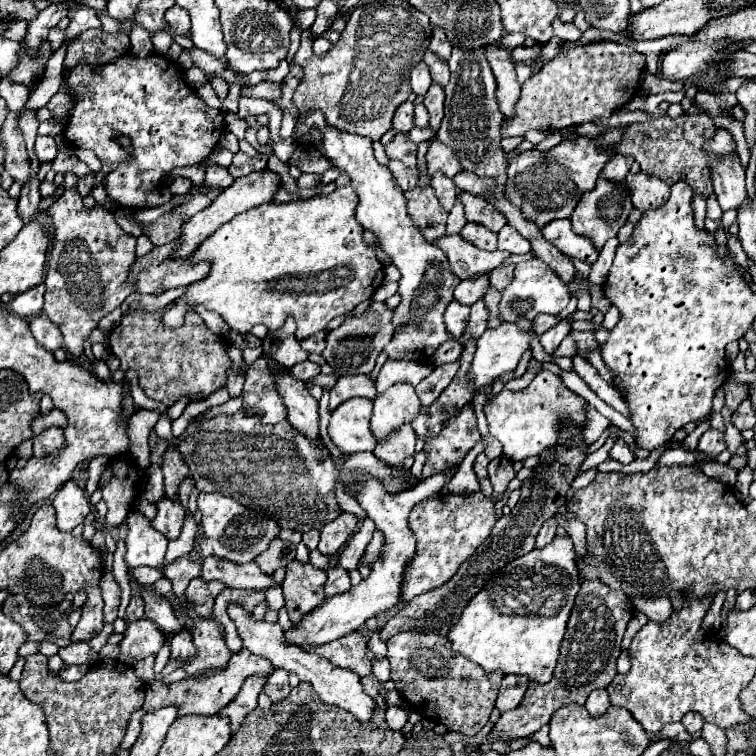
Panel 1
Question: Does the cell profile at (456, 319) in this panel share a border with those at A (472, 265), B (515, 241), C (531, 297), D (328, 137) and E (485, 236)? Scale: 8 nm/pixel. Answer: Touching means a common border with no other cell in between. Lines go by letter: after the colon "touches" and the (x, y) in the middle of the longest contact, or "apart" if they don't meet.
A: apart
B: apart
C: apart
D: touches (443, 320)
E: apart

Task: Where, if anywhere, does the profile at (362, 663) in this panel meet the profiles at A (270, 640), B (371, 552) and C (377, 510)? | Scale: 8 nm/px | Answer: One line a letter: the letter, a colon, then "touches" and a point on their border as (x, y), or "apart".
A: touches (331, 661)
B: apart
C: touches (330, 641)

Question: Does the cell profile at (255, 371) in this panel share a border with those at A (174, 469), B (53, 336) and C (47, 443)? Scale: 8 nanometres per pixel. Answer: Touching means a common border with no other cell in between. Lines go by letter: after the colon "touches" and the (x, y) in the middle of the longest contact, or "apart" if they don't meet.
A: apart
B: apart
C: apart

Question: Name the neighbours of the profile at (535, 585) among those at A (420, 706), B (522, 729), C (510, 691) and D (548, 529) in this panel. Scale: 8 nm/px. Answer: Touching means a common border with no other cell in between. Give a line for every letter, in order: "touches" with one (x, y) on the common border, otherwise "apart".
A: touches (471, 659)
B: touches (562, 639)
C: touches (519, 674)
D: touches (547, 544)

